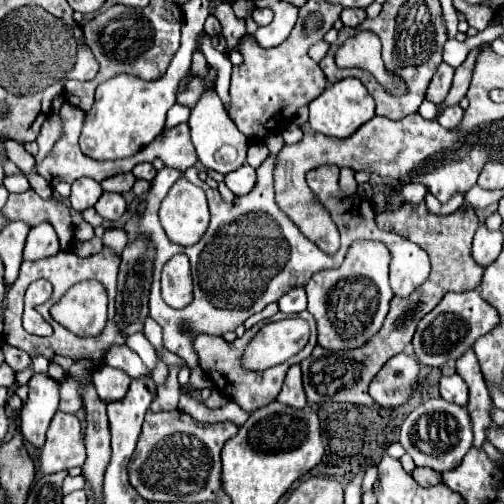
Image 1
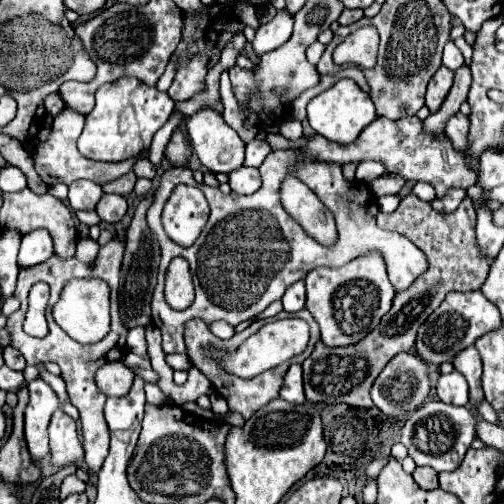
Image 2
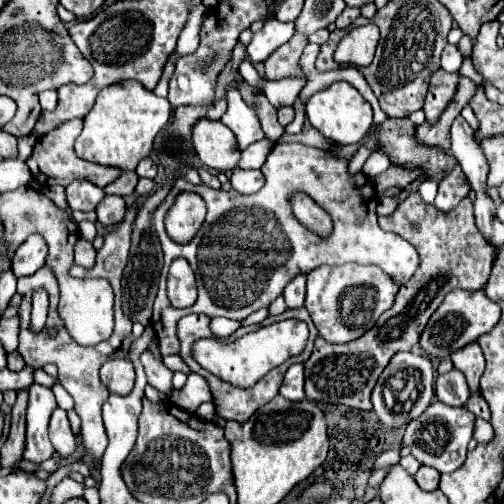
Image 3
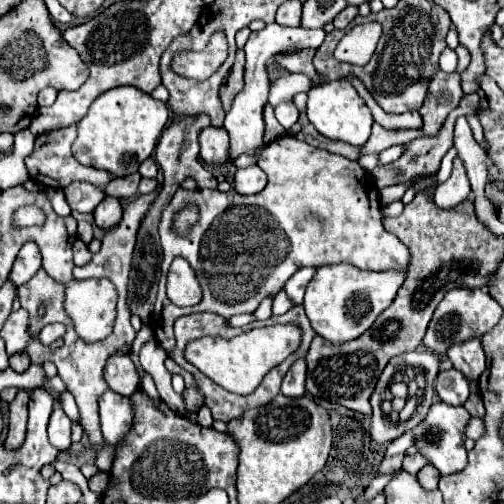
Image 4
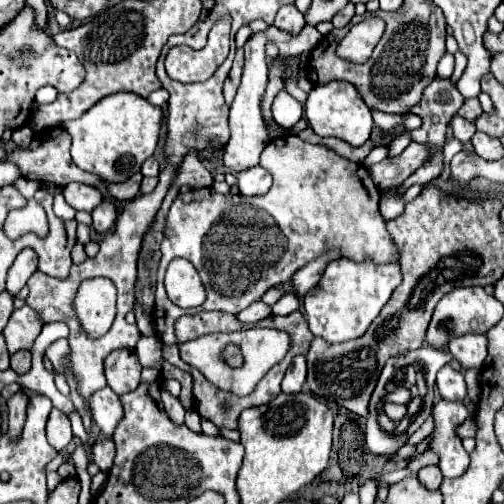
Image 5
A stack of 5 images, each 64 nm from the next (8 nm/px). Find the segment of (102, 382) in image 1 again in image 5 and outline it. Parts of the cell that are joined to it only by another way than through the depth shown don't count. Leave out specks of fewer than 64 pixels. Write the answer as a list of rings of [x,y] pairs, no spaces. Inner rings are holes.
[[[128,348],[114,350],[106,358],[106,380],[116,394],[126,394],[136,390],[136,386],[140,384],[140,372],[142,364],[138,356]]]

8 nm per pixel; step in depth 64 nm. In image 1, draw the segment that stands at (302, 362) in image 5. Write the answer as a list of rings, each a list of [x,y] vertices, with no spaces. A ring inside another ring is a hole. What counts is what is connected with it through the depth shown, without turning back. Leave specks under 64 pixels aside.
[[[298,364],[290,366],[286,380],[284,380],[284,386],[282,386],[276,400],[282,402],[282,404],[288,404],[292,408],[304,408],[306,406],[306,394],[304,394],[304,388],[302,388],[302,374],[300,374]]]

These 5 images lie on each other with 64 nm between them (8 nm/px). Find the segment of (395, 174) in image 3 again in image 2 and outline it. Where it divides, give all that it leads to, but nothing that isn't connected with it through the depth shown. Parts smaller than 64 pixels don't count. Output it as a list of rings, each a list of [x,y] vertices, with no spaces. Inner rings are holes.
[[[380,176],[376,180],[370,182],[370,190],[374,196],[386,196],[386,194],[398,194],[402,190],[402,186],[406,184],[406,180],[402,176]]]

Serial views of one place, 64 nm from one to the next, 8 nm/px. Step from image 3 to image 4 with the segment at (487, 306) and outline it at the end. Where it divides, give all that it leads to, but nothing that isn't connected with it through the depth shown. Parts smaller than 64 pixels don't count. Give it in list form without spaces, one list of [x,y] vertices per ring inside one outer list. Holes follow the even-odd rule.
[[[454,288],[438,304],[428,332],[424,336],[424,346],[436,354],[446,354],[452,344],[470,340],[474,336],[484,336],[502,318],[502,306],[488,294],[486,288]]]

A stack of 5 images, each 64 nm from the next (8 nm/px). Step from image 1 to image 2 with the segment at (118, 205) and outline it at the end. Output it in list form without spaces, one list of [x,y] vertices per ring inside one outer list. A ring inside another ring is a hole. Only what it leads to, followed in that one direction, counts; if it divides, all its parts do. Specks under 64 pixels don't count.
[[[104,194],[102,200],[96,206],[96,212],[100,216],[100,220],[108,222],[108,224],[116,224],[124,218],[128,206],[124,196],[116,196],[116,194]]]

